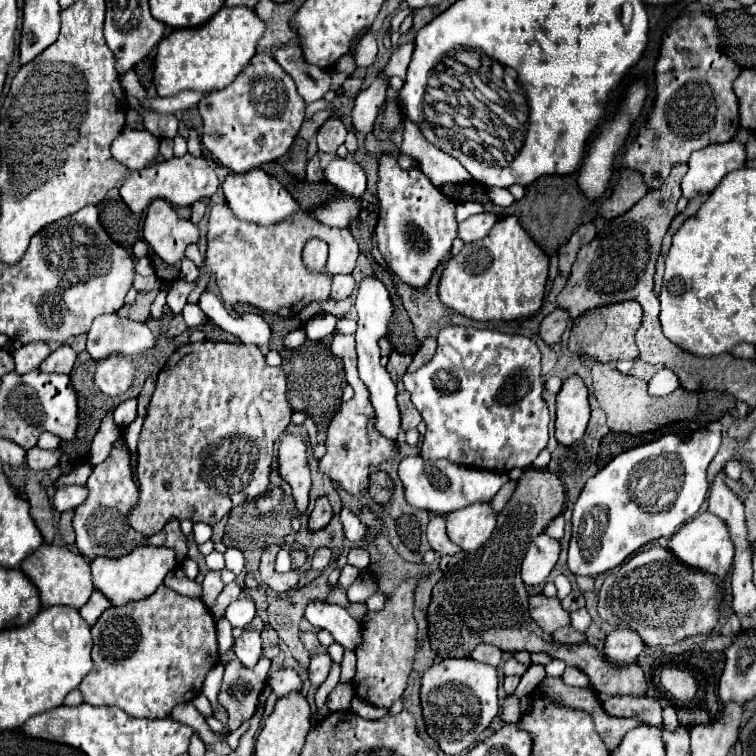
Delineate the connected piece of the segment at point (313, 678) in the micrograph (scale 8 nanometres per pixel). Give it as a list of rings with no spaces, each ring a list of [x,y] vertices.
[[[326,652],[312,656],[310,668],[308,668],[308,676],[310,676],[310,682],[312,682],[314,688],[318,688],[326,680],[328,670],[330,670],[330,662],[332,660],[330,660],[330,656]]]

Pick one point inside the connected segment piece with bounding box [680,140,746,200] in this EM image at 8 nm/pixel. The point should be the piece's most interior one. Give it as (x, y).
(706, 168)

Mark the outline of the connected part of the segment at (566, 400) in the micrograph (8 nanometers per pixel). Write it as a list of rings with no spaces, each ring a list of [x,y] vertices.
[[[570,376],[556,396],[556,440],[566,446],[580,440],[588,420],[588,390],[580,376]]]

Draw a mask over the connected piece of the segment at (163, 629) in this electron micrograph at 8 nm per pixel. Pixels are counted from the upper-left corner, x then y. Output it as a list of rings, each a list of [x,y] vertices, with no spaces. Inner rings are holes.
[[[160,586],[148,598],[108,608],[92,626],[92,640],[94,668],[84,676],[84,680],[78,686],[78,690],[84,696],[84,702],[92,706],[118,706],[134,718],[166,718],[170,716],[176,704],[192,702],[200,694],[206,674],[220,660],[216,642],[216,620],[206,608],[206,604],[200,598],[182,596],[166,586]]]

